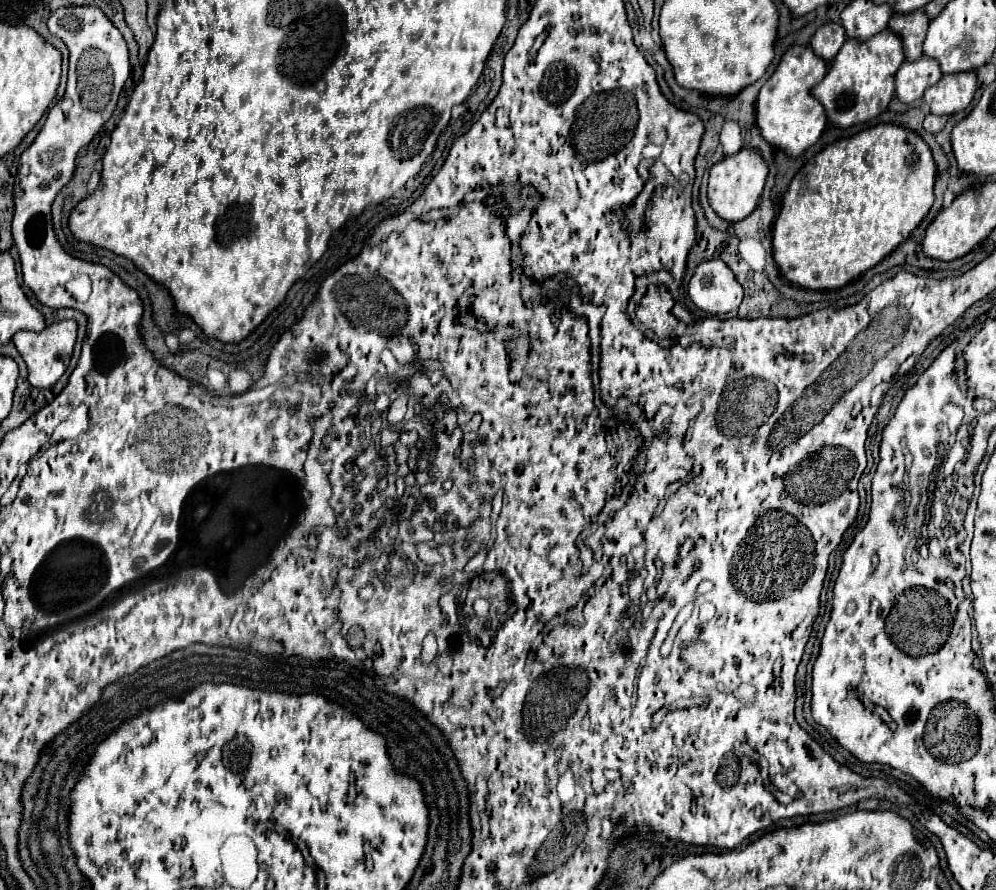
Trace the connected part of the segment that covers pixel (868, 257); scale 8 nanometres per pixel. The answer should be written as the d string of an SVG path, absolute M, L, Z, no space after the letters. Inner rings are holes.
M879 123L875 127L867 127L851 137L843 137L831 145L827 145L821 153L817 153L813 157L813 161L809 161L791 181L785 197L783 197L783 203L781 203L781 209L779 209L779 215L775 219L775 225L773 225L773 259L775 263L779 265L781 273L791 281L791 283L797 283L799 287L803 289L815 289L815 291L821 291L821 289L839 289L843 287L845 283L849 283L851 279L859 277L863 271L875 267L883 257L887 257L893 249L897 249L899 243L903 243L911 231L923 221L923 217L929 213L931 205L933 205L933 183L935 183L935 177L937 177L937 167L935 167L935 161L931 157L931 149L927 147L927 143L917 135L913 133L911 129L905 129L905 127L899 127L899 125L891 125L891 123Z

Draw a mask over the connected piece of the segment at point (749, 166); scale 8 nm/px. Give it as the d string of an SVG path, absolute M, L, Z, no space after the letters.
M741 149L737 155L729 155L715 163L709 171L709 203L715 209L715 213L727 221L741 221L749 217L763 193L765 181L767 181L767 165L763 157L753 149Z

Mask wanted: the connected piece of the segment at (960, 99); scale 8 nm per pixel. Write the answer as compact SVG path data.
M975 71L943 75L939 83L931 85L923 99L931 113L935 115L953 115L963 111L977 89L977 75Z

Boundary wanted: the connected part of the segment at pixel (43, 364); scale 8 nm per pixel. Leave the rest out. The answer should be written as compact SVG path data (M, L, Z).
M75 321L53 323L53 325L45 327L41 333L19 331L13 335L13 343L15 343L17 351L21 353L23 361L27 363L29 383L33 389L49 389L59 381L59 377L67 371L67 367L71 363L75 341L77 341L77 323Z

